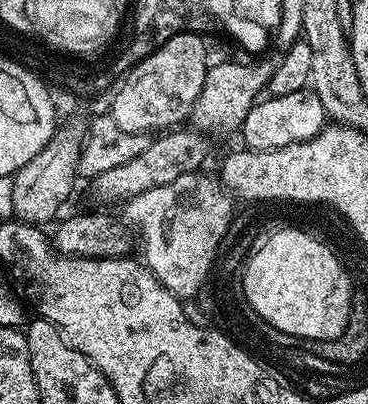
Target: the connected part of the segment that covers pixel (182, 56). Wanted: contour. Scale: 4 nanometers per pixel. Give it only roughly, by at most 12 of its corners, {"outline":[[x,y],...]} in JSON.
{"outline":[[195,33],[123,75],[109,116],[125,132],[188,121],[209,65]]}

